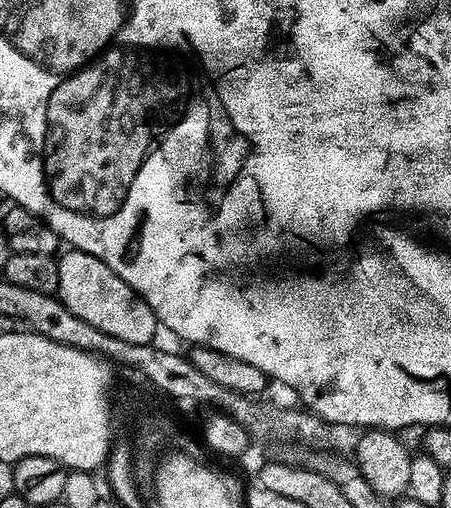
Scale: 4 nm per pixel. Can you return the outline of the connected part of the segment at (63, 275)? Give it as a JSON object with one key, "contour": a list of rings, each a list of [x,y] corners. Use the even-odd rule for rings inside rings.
{"contour":[[[68,248],[59,255],[57,270],[58,297],[67,310],[74,312],[74,316],[121,342],[146,346],[155,339],[152,337],[158,331],[156,315],[139,294],[135,294],[109,266],[102,264],[102,260],[81,250]]]}

